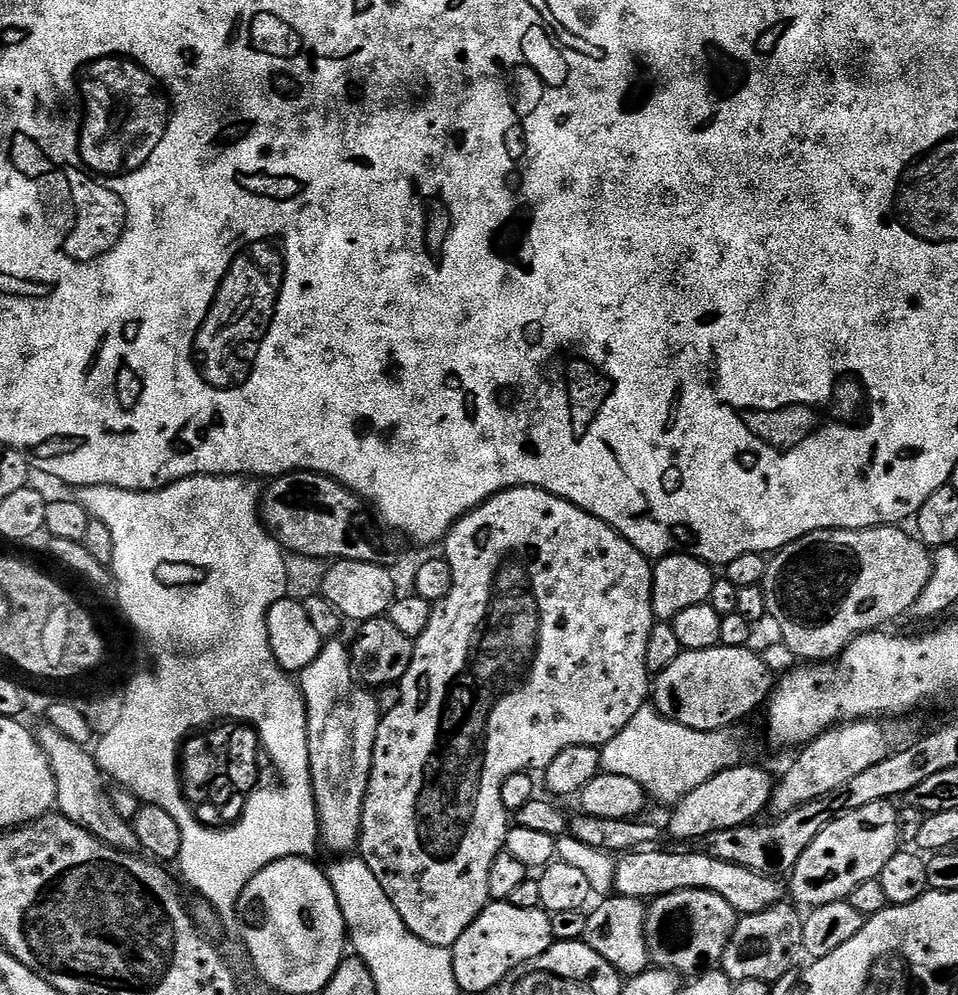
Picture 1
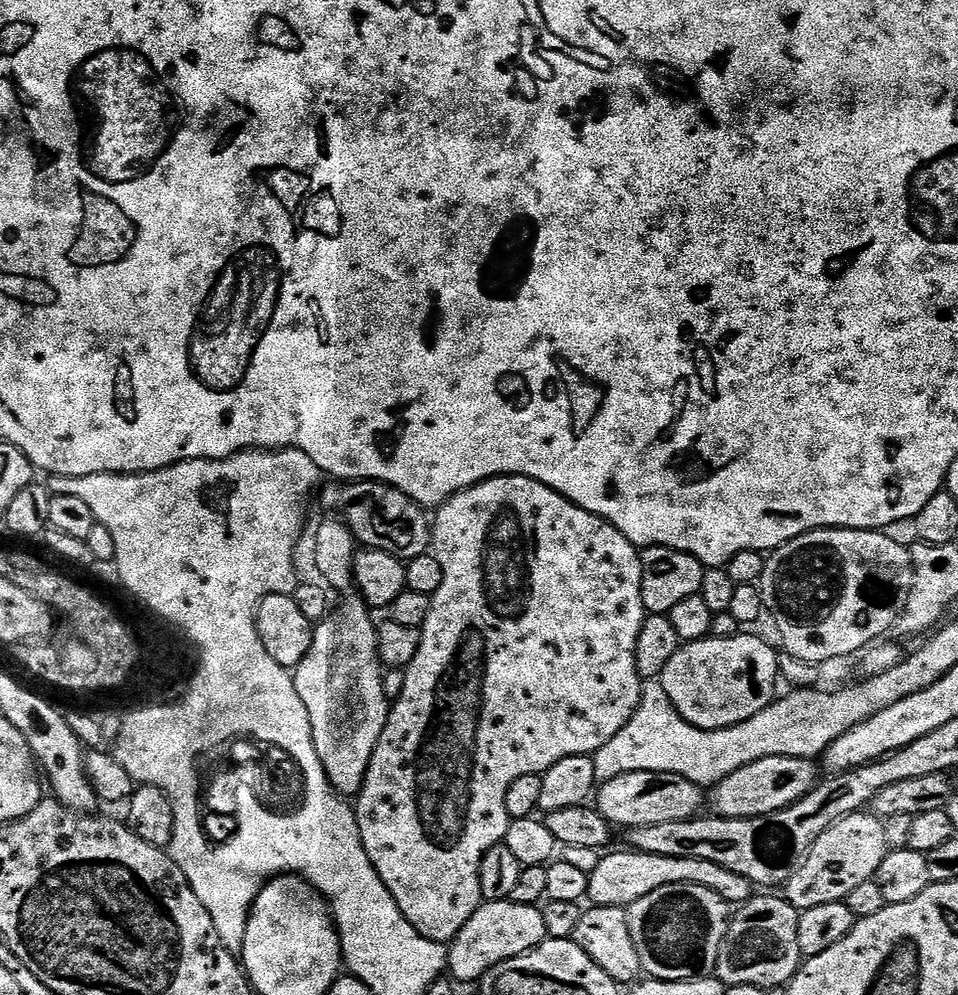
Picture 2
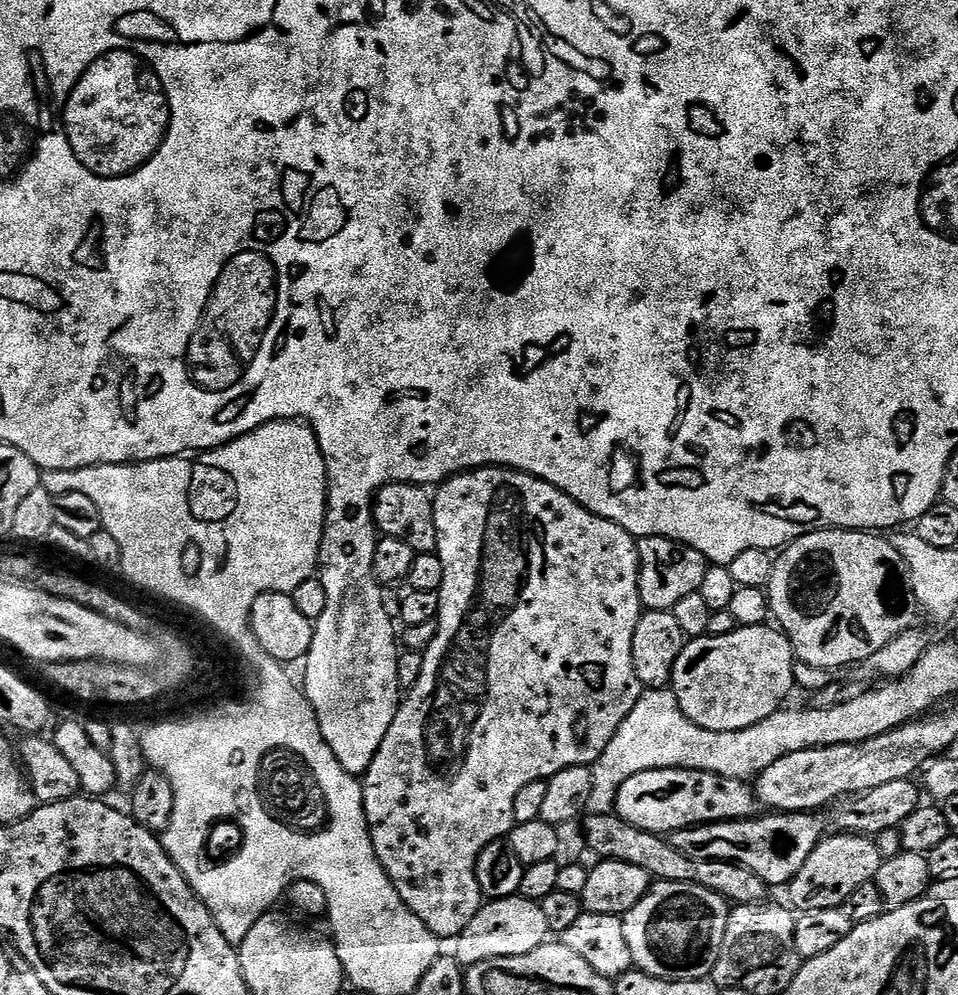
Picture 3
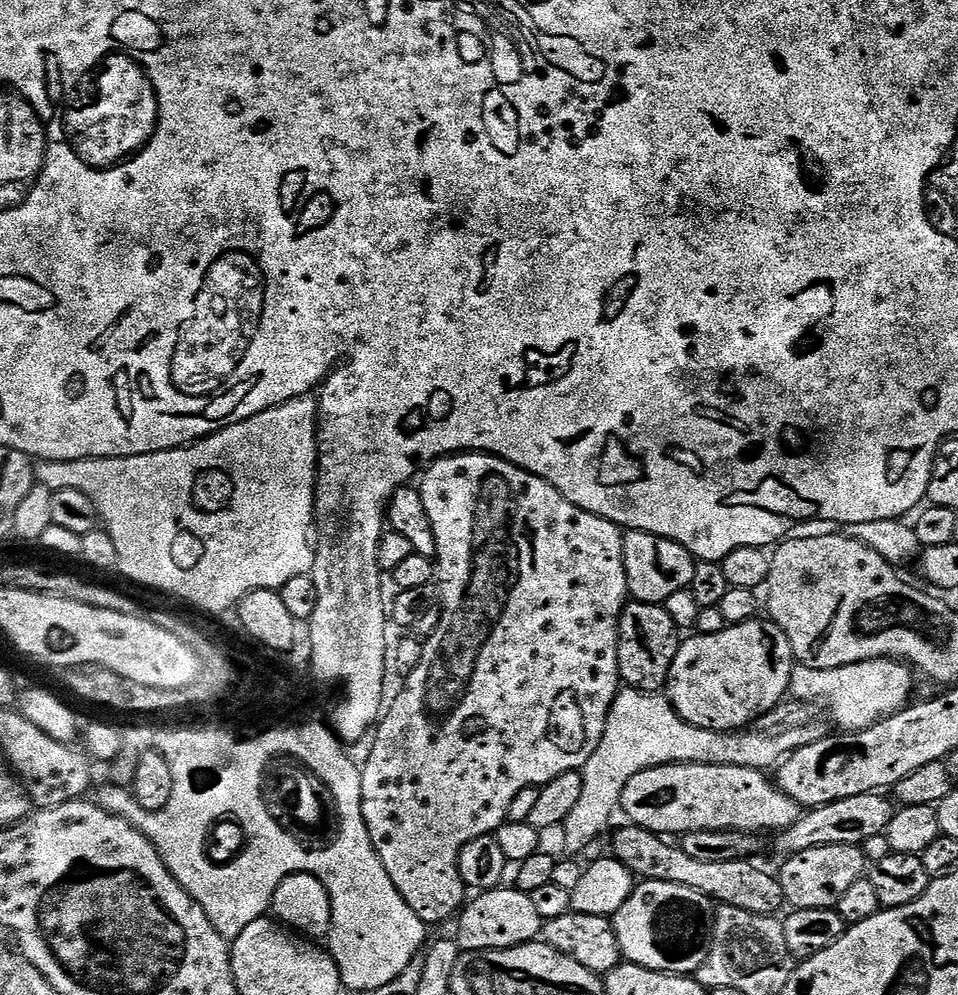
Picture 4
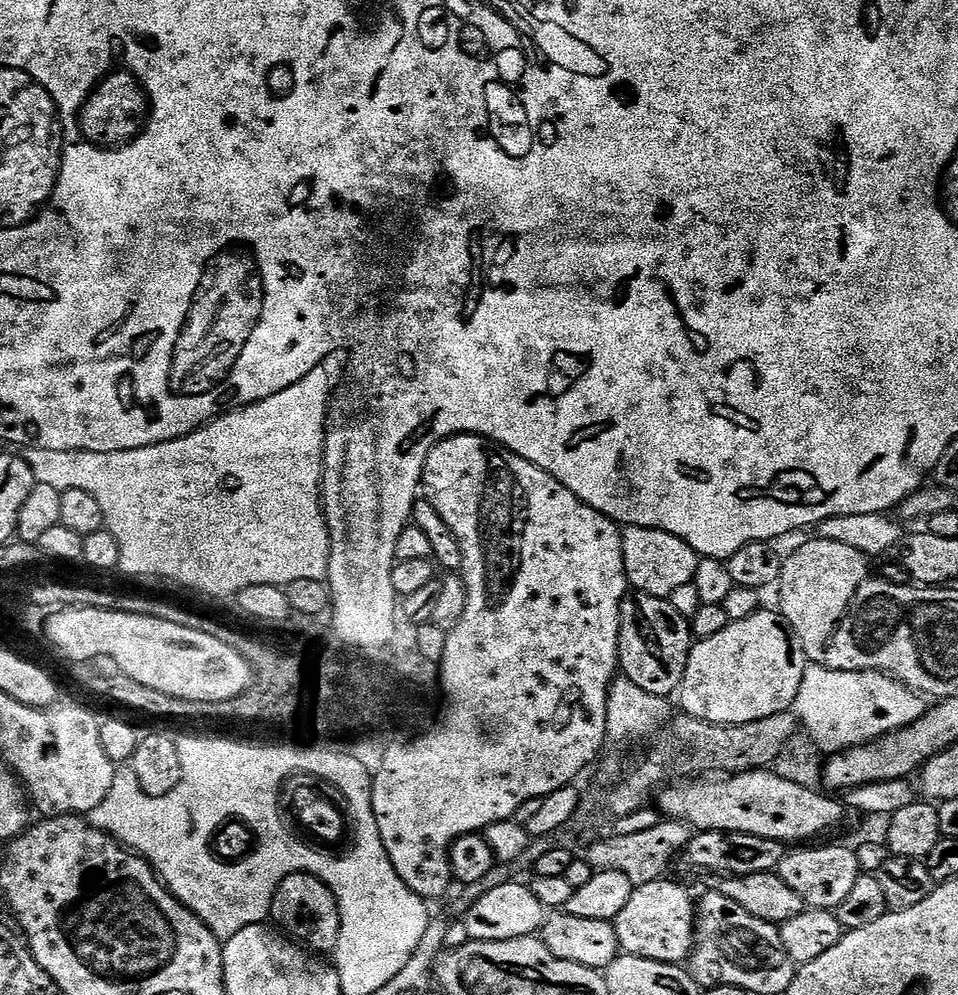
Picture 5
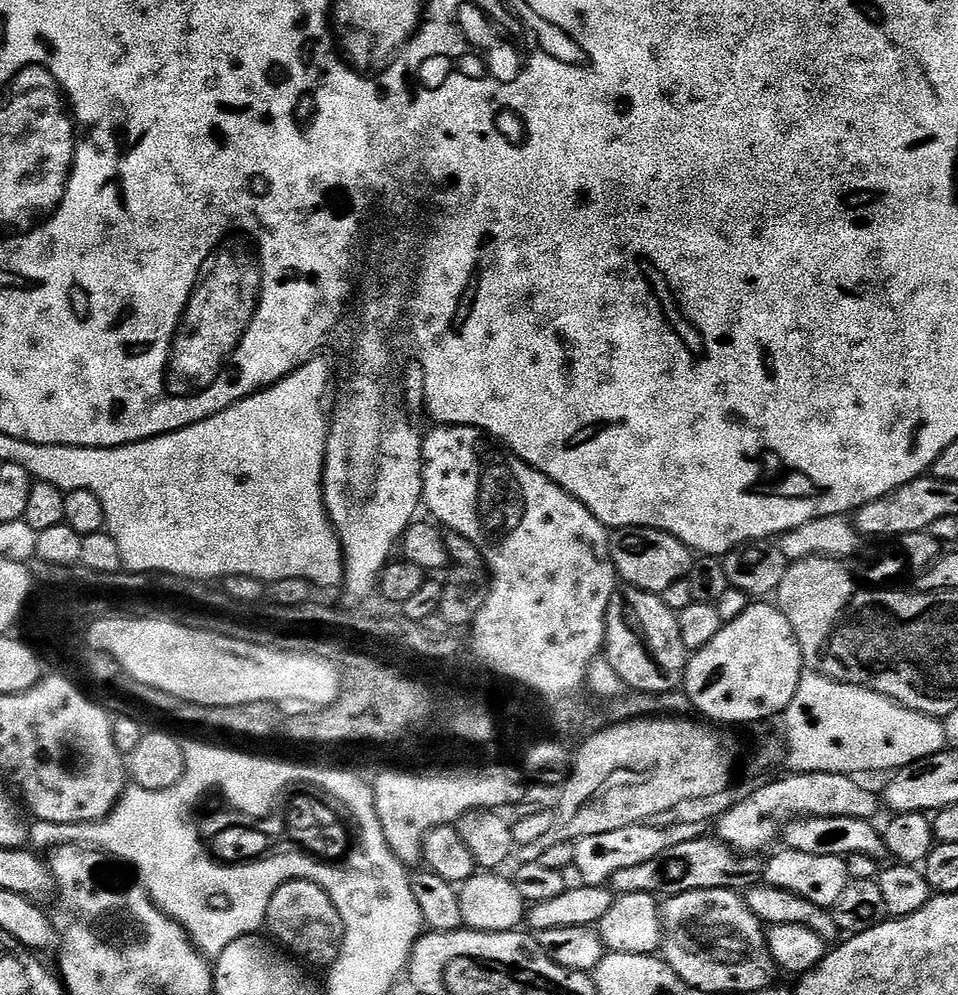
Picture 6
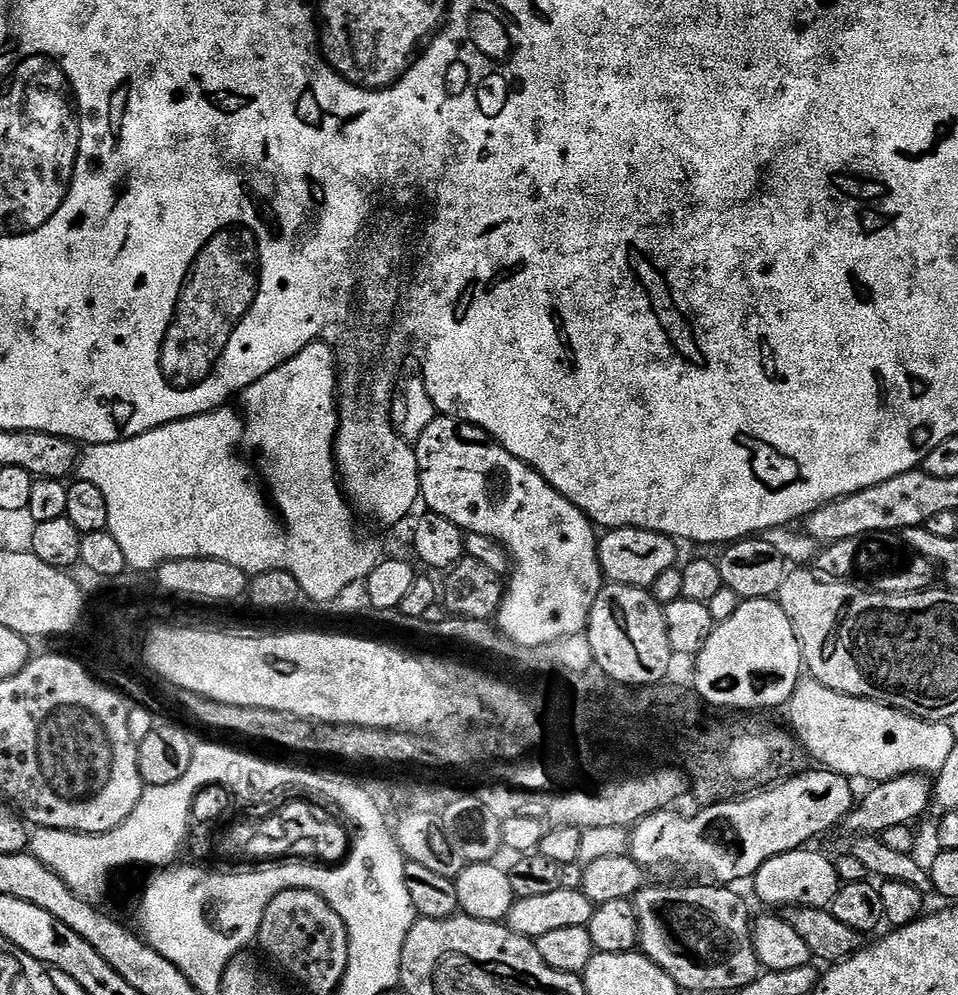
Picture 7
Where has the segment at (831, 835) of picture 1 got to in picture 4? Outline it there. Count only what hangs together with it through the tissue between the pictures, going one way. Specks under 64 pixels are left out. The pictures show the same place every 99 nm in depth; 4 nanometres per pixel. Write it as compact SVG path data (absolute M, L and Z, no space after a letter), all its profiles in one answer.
M854 844L818 845L787 857L782 864L778 879L784 899L793 909L836 908L842 902L842 894L846 894L846 890L850 890L866 872L863 847Z

